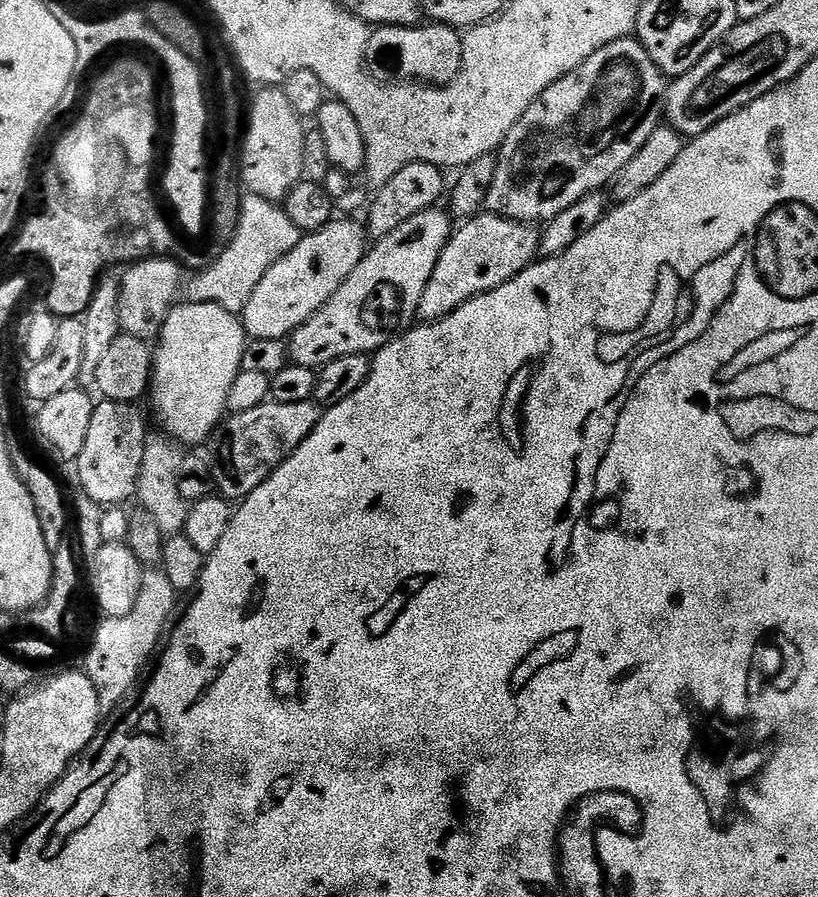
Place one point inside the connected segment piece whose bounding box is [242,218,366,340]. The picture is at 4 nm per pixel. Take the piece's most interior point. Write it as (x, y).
(296, 286)

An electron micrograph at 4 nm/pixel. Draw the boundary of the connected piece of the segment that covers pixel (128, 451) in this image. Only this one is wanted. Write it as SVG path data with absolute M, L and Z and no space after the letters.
M101 399L93 407L90 430L86 433L86 446L74 465L80 475L83 495L94 498L102 506L120 506L123 500L132 500L140 481L142 458L150 439L144 425L144 416L136 404L123 404Z

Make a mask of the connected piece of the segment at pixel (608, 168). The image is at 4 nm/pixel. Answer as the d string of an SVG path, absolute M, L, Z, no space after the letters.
M629 38L610 42L610 46L602 46L602 50L596 50L594 54L590 54L590 58L586 58L586 62L582 62L582 66L578 66L578 70L558 78L558 82L554 82L554 86L545 90L528 107L526 114L522 114L522 118L518 118L514 130L510 130L510 134L506 134L504 143L500 145L496 156L496 173L494 182L490 182L487 211L495 212L498 216L505 216L508 220L523 220L525 224L539 225L541 222L553 220L555 216L562 214L562 210L570 210L570 206L574 206L574 202L586 198L591 192L607 189L615 181L622 166L626 166L626 162L630 162L630 158L634 158L634 154L638 154L638 150L642 150L646 138L650 138L650 134L654 134L654 130L661 127L662 121L665 119L664 97L668 94L668 85L669 81L664 73L652 61L648 51L640 45L639 39Z

